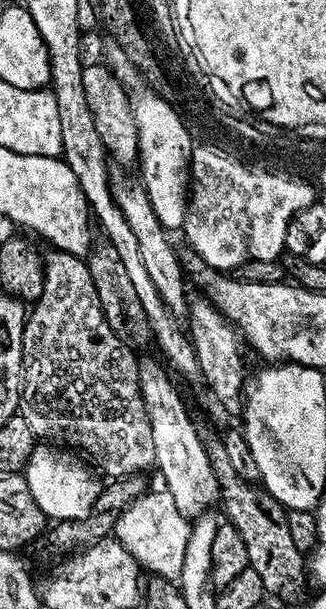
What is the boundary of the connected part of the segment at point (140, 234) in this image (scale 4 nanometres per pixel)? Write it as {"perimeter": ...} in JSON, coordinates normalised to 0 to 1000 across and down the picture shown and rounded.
{"perimeter":[[[350,284],[340,292],[347,322],[359,330],[365,346],[374,348],[402,381],[414,381],[417,399],[426,401],[429,419],[439,424],[442,438],[463,453],[463,460],[485,475],[491,489],[503,493],[534,521],[561,522],[577,517],[580,484],[567,473],[571,448],[561,445],[561,430],[531,412],[531,397],[521,379],[488,368],[488,355],[475,355],[475,342],[463,342],[463,328],[451,322],[442,304],[405,299],[377,287]]]}

